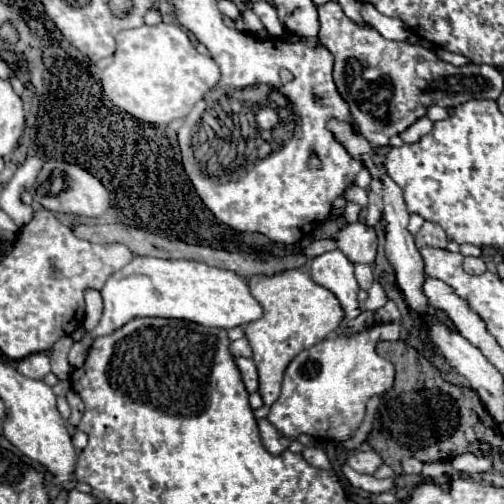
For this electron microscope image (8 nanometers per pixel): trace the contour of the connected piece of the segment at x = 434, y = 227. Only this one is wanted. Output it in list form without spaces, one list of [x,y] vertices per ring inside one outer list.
[[[425,220],[423,226],[419,228],[419,232],[415,234],[415,244],[417,248],[423,246],[437,246],[437,248],[447,248],[447,234],[443,232],[443,228],[439,228],[439,224]]]

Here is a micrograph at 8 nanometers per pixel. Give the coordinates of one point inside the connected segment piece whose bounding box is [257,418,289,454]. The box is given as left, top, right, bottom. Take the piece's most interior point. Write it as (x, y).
(273, 440)

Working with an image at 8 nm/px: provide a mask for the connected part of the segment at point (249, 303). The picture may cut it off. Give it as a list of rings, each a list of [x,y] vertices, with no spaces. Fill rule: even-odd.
[[[135,256],[125,268],[115,272],[101,290],[103,316],[91,338],[111,334],[137,316],[181,318],[211,328],[235,328],[263,316],[263,306],[251,296],[249,282],[233,270],[221,270],[195,260],[163,260]]]

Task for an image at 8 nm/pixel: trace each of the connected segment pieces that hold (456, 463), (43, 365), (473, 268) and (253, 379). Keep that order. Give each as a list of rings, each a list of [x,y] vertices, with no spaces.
[[[461,454],[451,460],[451,466],[465,474],[477,474],[477,472],[491,472],[493,460],[489,456],[479,454]]]
[[[37,352],[37,354],[31,354],[27,358],[23,358],[19,364],[17,364],[17,370],[27,376],[27,378],[35,378],[35,380],[41,380],[45,374],[49,374],[49,358],[47,354],[43,352]]]
[[[465,258],[465,262],[463,262],[463,268],[465,268],[465,272],[467,274],[483,274],[487,268],[485,268],[485,262],[483,262],[483,258]]]
[[[237,358],[235,362],[237,362],[239,370],[241,370],[241,376],[243,376],[243,382],[245,382],[247,390],[257,392],[259,390],[259,374],[257,374],[255,362],[251,358]]]

